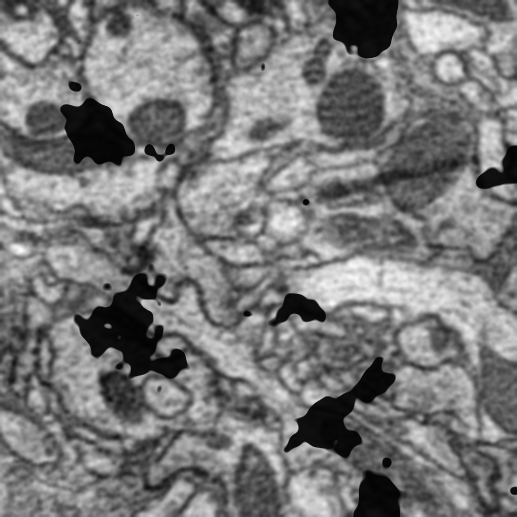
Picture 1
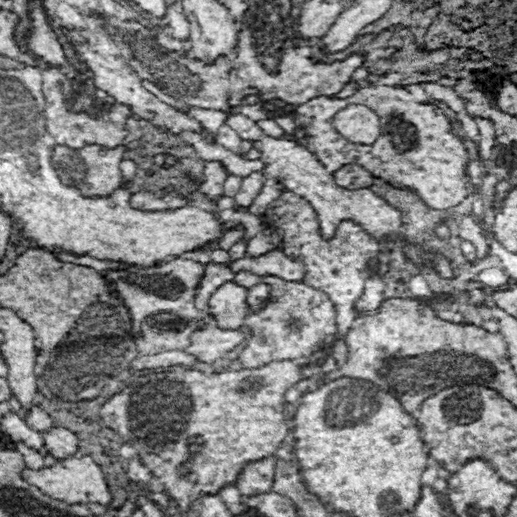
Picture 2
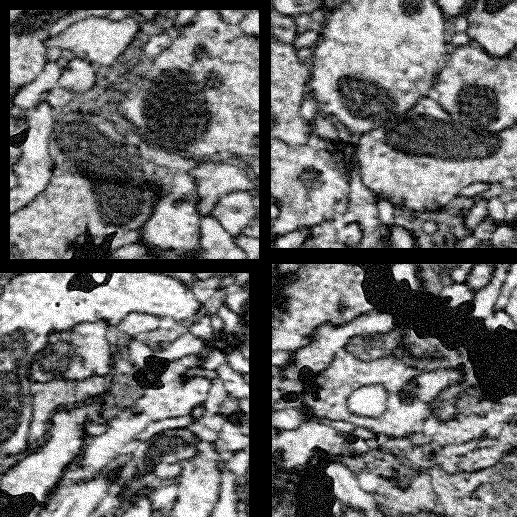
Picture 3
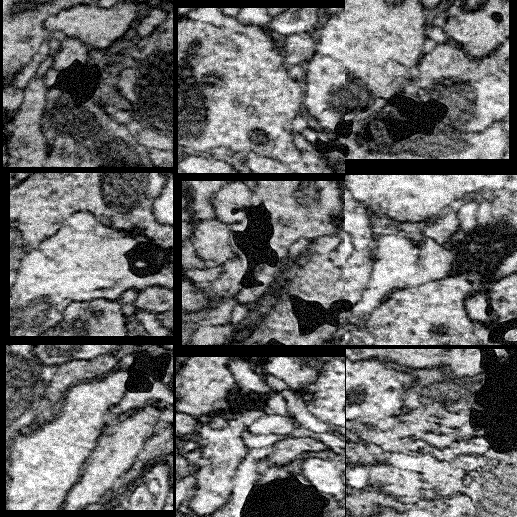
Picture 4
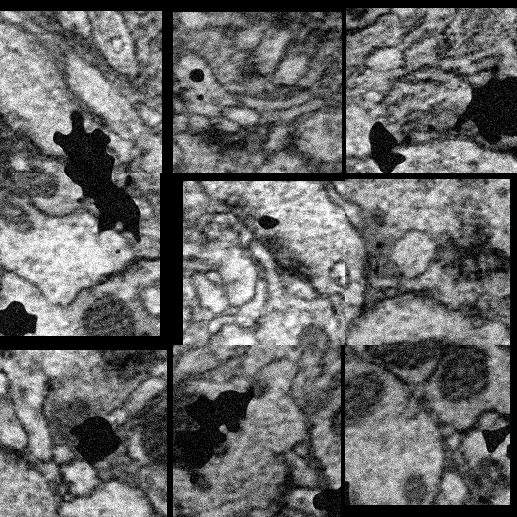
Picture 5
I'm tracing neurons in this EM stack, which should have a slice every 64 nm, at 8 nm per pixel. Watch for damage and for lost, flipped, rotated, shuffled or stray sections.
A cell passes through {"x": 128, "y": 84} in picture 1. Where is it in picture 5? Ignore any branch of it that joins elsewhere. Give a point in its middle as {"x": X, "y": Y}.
{"x": 378, "y": 448}

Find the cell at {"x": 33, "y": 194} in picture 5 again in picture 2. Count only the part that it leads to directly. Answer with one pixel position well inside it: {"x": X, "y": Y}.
{"x": 96, "y": 171}

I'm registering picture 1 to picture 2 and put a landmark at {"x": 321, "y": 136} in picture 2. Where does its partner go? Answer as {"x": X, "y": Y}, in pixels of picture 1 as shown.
{"x": 198, "y": 383}

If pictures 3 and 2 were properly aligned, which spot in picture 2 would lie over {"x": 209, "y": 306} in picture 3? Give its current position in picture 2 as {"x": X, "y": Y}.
{"x": 219, "y": 224}

